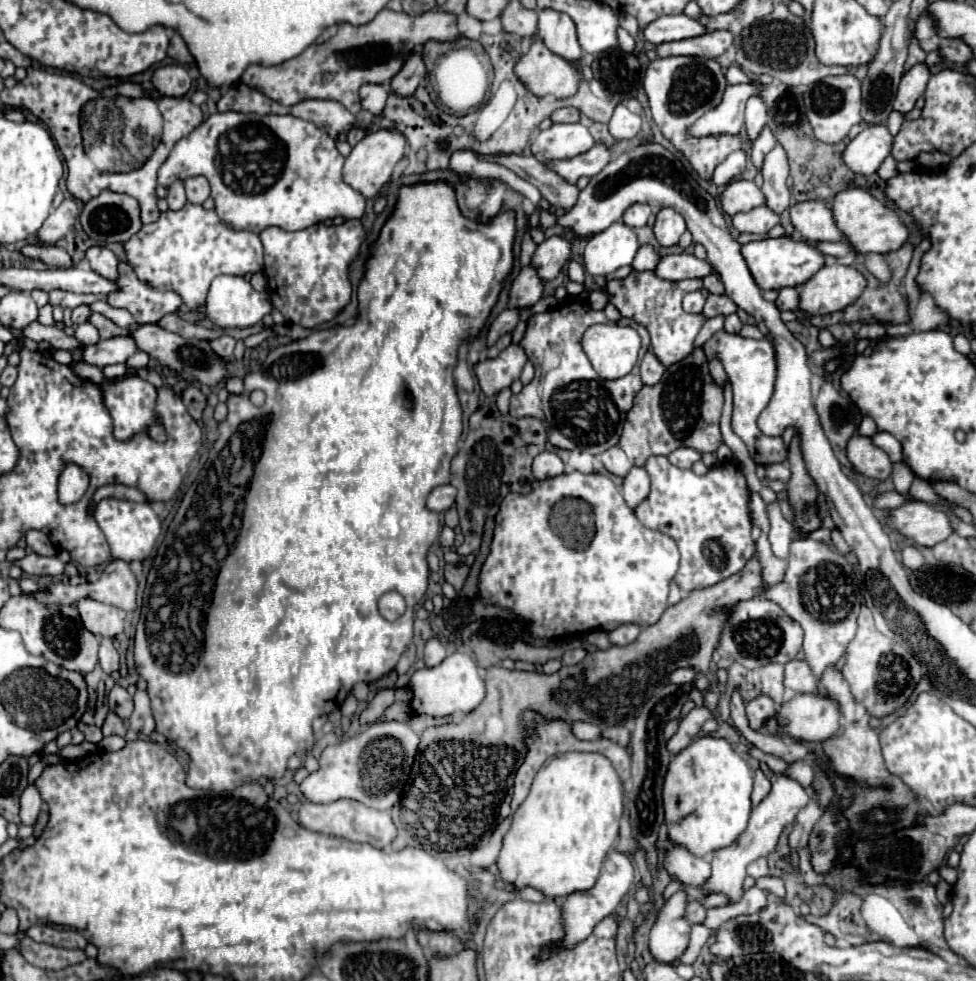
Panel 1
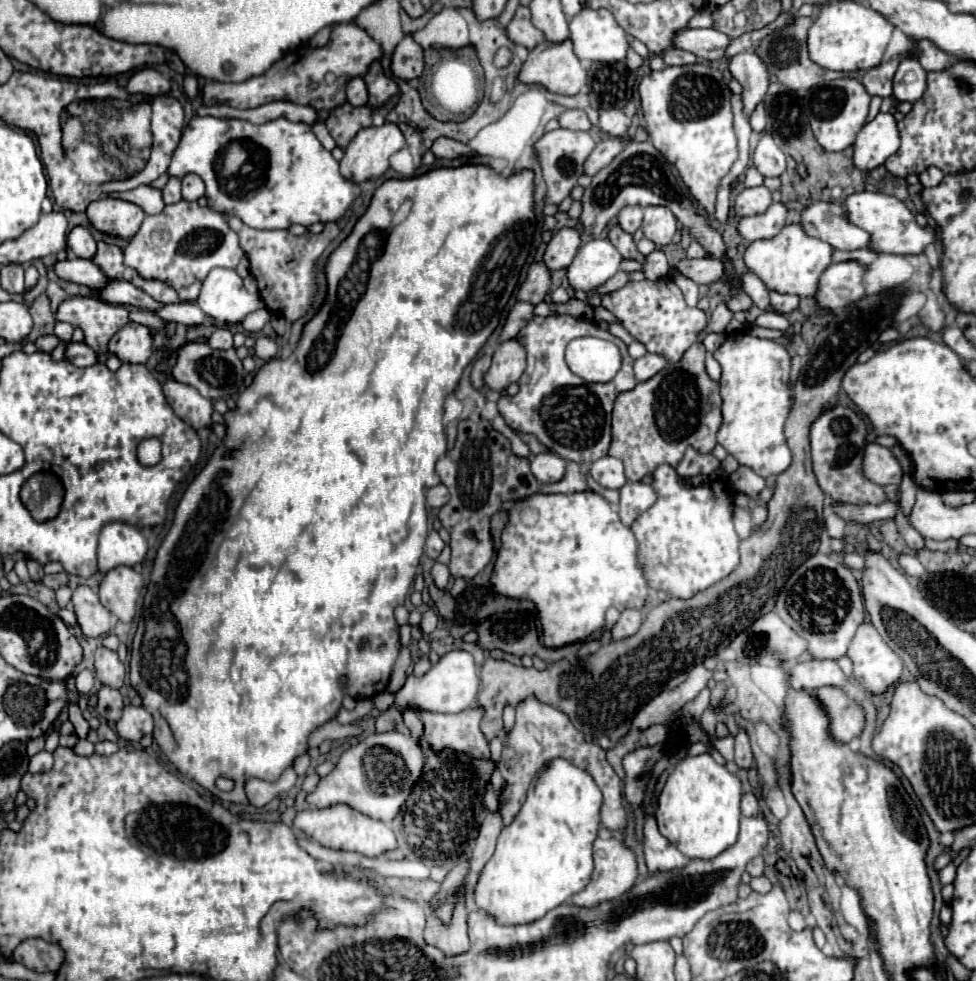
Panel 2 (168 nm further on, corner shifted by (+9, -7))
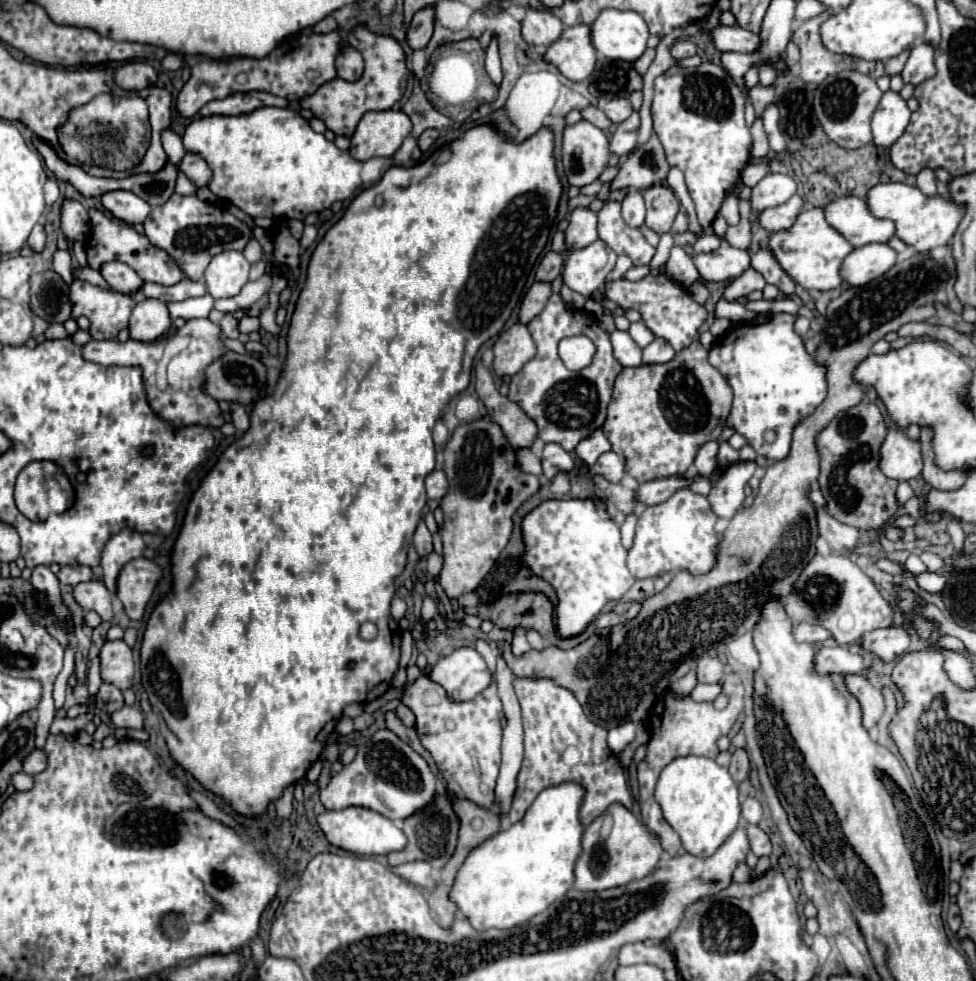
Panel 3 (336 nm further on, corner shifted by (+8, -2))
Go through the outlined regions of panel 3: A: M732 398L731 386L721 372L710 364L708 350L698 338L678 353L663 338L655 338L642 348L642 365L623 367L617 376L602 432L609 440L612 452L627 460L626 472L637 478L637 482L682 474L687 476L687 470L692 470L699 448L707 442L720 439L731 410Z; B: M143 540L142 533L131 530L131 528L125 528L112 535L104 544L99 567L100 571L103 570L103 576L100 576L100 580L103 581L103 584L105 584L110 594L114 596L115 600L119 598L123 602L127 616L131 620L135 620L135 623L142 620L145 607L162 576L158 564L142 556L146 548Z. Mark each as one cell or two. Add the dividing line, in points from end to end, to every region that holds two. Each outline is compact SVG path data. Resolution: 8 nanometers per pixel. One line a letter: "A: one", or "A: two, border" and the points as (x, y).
A: two, border (676, 353), (664, 363), (642, 365)
B: two, border (142, 556), (130, 560), (118, 572), (114, 596)

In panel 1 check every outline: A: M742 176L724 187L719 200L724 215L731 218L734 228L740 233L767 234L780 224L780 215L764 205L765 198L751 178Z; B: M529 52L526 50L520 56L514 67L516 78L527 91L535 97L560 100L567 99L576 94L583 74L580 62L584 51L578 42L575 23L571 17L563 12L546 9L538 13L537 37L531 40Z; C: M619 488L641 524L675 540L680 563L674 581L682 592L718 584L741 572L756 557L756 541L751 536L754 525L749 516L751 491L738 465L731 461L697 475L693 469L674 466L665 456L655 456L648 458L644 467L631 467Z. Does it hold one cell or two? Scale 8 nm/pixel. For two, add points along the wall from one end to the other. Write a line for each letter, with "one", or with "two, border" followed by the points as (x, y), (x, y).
A: two, border (763, 205), (757, 205), (747, 211), (738, 212), (732, 217)
B: two, border (538, 36), (551, 51), (579, 67)
C: two, border (644, 466), (649, 479), (649, 492), (634, 509)

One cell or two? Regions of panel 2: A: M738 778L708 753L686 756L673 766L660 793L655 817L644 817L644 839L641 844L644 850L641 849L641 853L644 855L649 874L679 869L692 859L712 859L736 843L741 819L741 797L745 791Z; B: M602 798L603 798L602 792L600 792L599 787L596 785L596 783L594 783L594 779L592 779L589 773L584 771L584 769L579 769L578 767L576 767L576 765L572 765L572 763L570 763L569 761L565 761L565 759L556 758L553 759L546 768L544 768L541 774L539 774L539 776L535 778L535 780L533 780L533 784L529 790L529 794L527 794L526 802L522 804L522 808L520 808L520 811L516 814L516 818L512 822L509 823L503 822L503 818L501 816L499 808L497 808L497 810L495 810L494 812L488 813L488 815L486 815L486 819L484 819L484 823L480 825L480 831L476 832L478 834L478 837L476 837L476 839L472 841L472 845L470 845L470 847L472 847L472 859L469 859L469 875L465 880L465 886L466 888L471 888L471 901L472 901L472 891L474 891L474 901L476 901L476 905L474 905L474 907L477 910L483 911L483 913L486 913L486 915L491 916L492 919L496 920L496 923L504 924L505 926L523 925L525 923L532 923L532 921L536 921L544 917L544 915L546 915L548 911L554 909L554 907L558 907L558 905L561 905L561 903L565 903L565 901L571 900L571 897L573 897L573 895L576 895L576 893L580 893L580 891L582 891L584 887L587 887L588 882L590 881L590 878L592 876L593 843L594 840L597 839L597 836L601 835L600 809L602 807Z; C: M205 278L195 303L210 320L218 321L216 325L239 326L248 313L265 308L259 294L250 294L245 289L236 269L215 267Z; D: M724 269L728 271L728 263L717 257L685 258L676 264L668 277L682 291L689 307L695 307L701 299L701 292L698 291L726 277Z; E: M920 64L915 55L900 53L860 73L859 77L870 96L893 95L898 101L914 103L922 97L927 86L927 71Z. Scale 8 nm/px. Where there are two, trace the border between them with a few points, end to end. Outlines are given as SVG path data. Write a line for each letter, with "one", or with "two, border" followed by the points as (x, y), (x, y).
A: two, border (655, 817), (658, 829), (690, 860)
B: two, border (506, 823), (497, 836), (493, 853), (479, 871), (471, 887)
C: one
D: two, border (673, 270), (683, 273), (701, 287)
E: two, border (905, 56), (901, 59), (893, 74), (893, 94)

